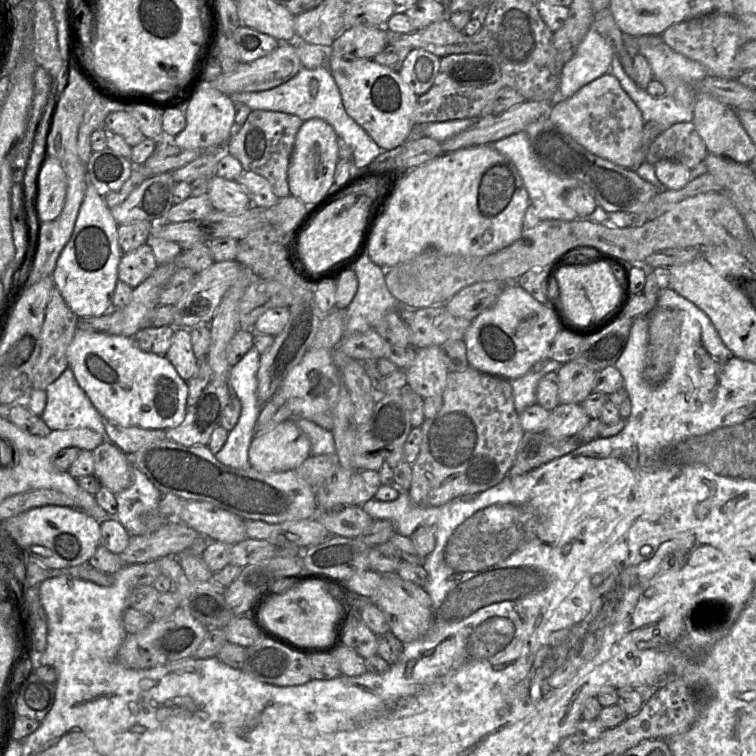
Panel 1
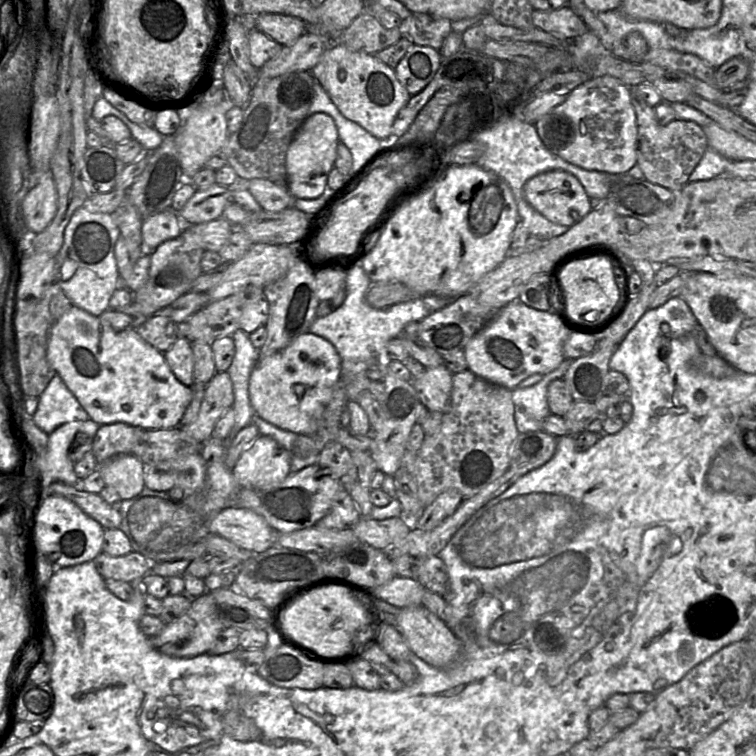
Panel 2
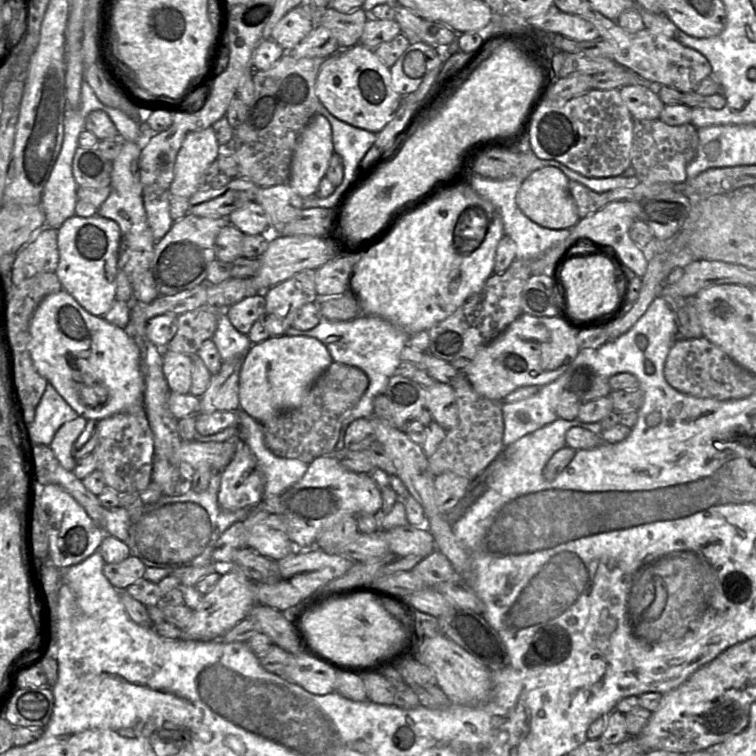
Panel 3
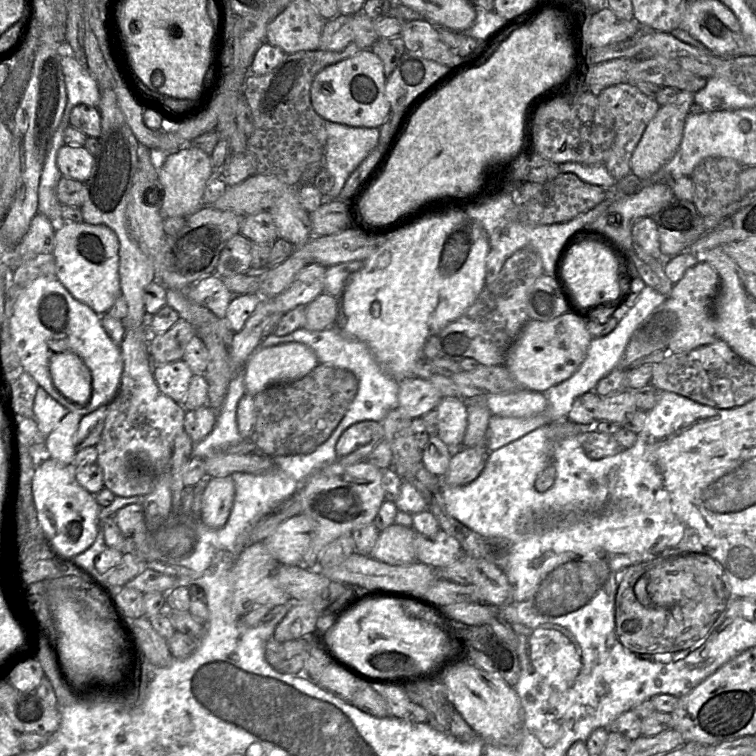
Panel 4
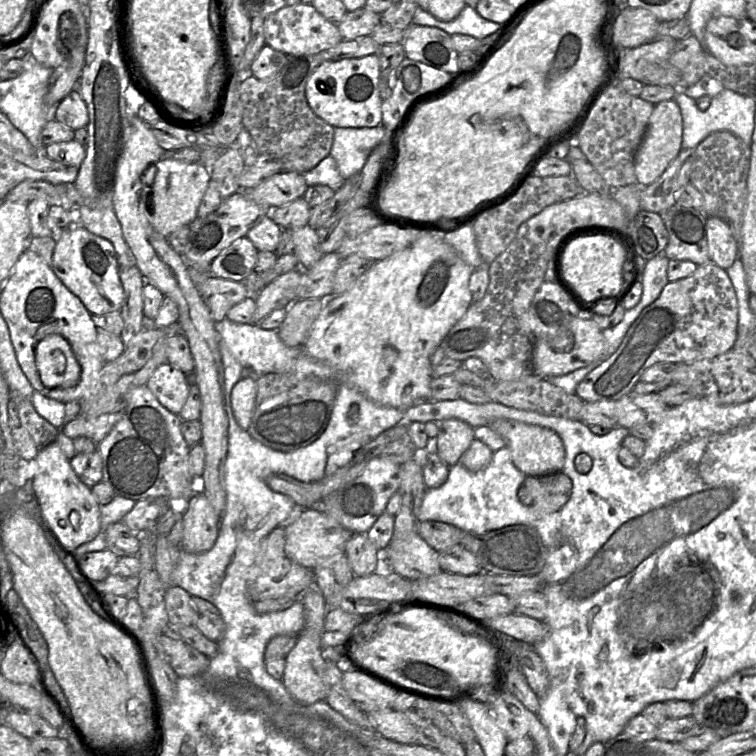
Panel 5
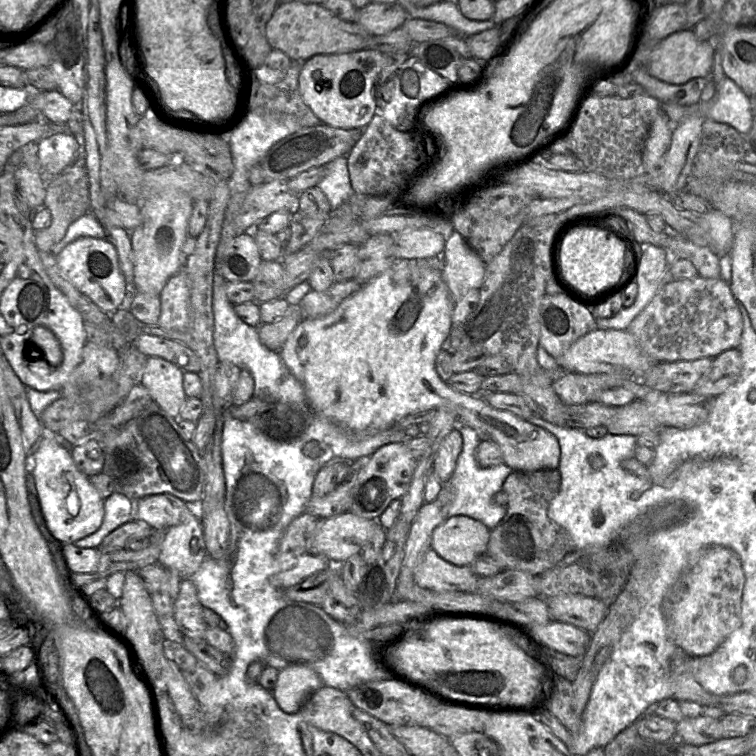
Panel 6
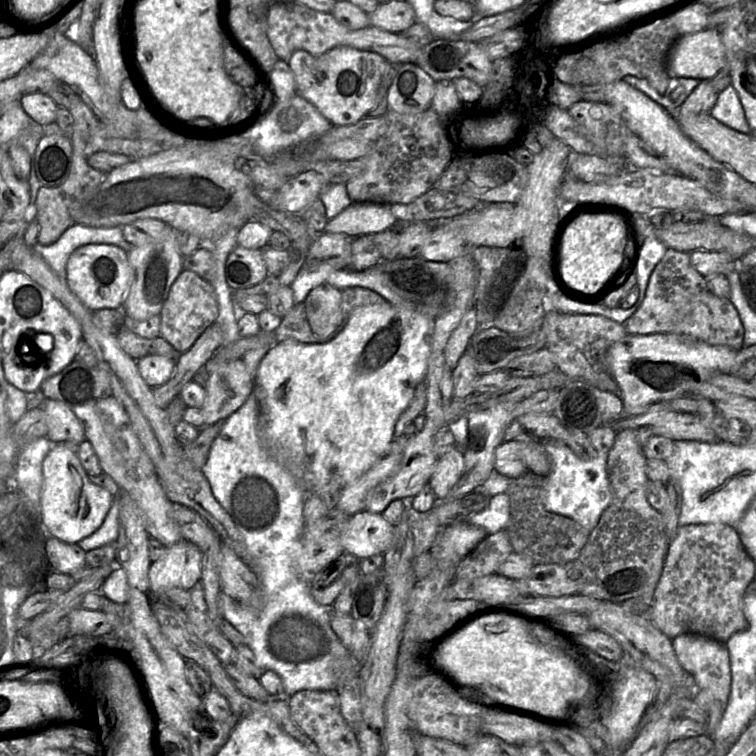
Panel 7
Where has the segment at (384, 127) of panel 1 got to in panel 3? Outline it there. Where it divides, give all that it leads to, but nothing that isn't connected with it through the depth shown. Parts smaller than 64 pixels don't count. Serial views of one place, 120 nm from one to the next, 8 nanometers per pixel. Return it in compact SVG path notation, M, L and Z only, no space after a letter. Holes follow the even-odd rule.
M362 44L339 47L338 52L325 59L316 77L315 94L337 119L375 134L392 119L401 99L392 89L390 68L384 65L374 49Z

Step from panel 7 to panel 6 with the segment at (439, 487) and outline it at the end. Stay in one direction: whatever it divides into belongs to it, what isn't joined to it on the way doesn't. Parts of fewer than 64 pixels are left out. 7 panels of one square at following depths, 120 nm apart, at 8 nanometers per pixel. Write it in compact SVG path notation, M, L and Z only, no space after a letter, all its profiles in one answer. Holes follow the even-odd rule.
M458 426L443 439L432 464L432 471L445 484L452 476L463 445Z

